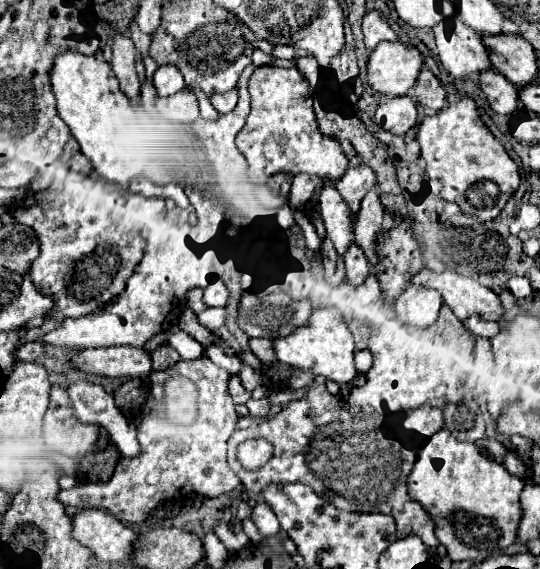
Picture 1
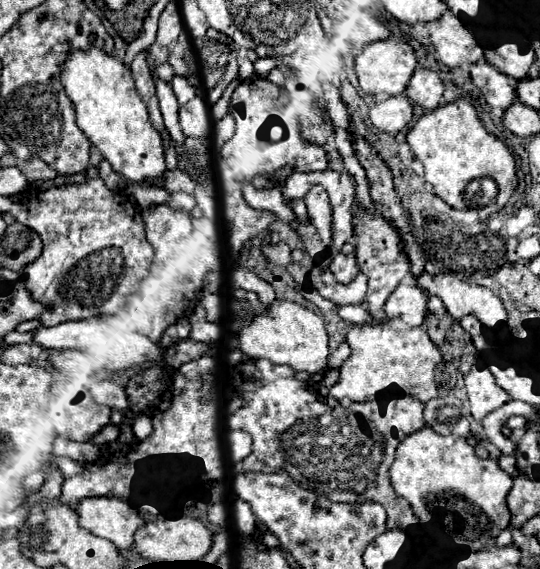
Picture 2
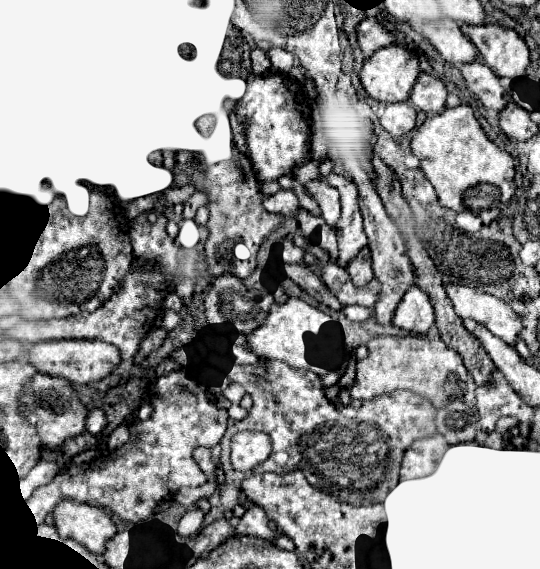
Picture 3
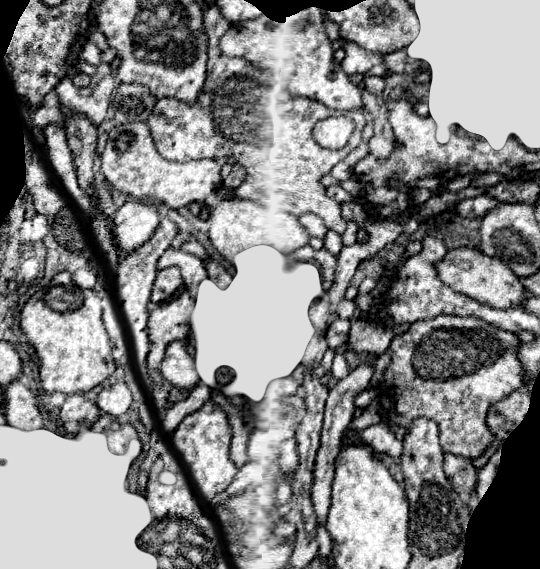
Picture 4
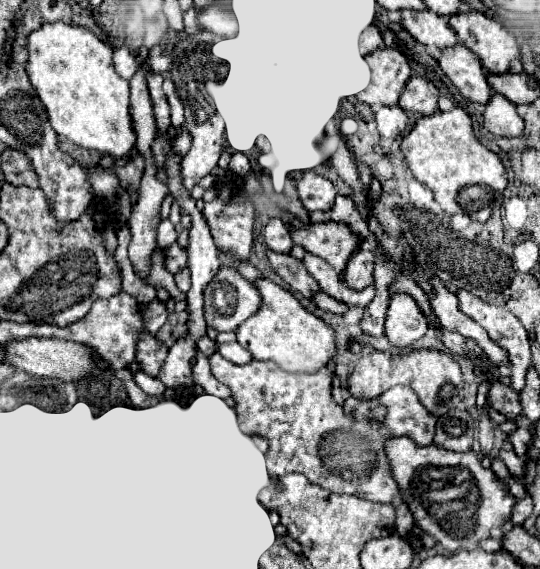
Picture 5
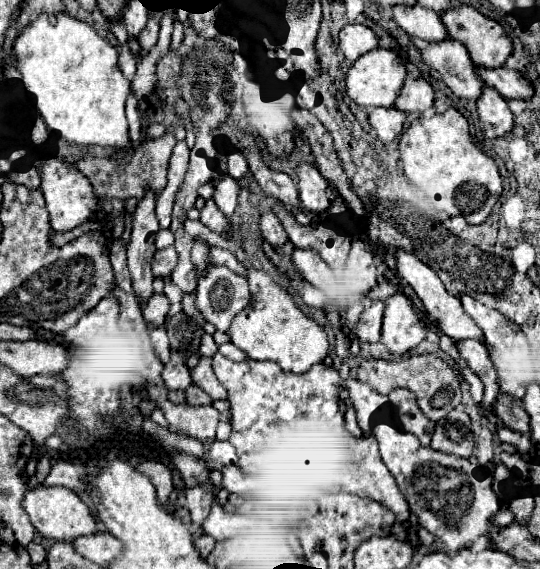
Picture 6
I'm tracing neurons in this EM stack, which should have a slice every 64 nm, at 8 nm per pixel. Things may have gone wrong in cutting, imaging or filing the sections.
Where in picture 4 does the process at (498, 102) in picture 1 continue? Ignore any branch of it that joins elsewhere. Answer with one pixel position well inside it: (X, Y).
(24, 420)

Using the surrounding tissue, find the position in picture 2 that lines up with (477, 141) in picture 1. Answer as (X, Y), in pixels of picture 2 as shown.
(479, 139)

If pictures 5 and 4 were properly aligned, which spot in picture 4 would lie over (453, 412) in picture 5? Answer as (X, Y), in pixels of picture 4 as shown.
(129, 117)

